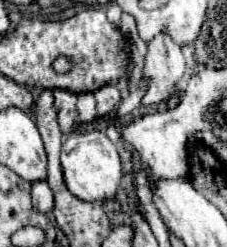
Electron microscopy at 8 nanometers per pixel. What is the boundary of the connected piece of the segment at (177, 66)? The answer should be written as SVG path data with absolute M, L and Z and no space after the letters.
M167 32L157 34L147 44L143 76L151 78L143 104L155 104L171 98L177 82L185 74L185 58L181 46Z

